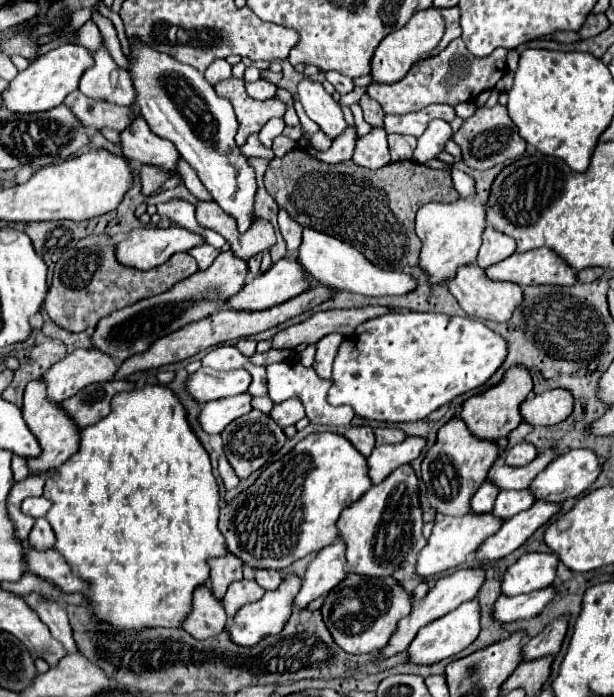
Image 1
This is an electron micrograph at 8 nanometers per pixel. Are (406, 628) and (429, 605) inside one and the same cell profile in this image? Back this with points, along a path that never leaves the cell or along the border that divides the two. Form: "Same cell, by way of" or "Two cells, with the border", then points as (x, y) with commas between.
Same cell, by way of (408, 629)

